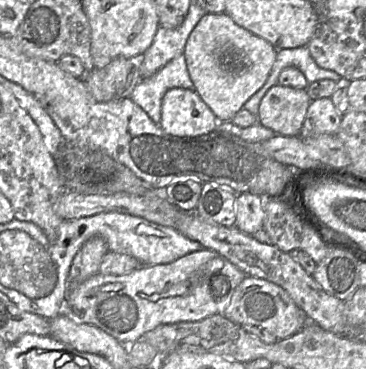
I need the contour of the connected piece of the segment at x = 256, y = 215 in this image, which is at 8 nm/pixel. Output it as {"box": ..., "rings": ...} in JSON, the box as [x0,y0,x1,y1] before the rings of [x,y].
{"box":[235,193,265,235],"rings":[[[239,193],[236,195],[235,227],[243,233],[252,235],[263,229],[265,199],[251,193]]]}

